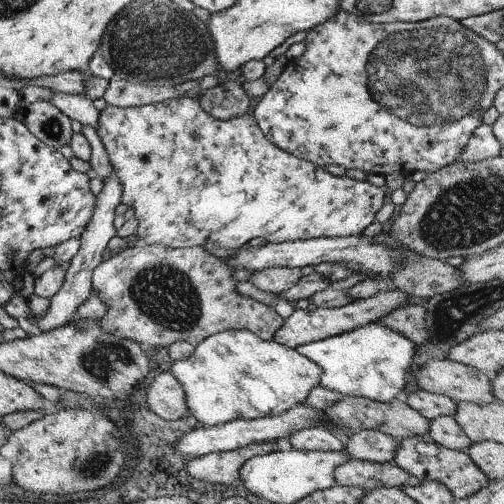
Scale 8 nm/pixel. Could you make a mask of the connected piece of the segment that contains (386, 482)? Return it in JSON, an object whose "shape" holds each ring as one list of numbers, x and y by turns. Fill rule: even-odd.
{"shape":[[352,458,334,470,334,480,338,486,363,490,374,490,380,486,402,489,406,486,418,486,422,482,396,466,394,461,378,464]]}

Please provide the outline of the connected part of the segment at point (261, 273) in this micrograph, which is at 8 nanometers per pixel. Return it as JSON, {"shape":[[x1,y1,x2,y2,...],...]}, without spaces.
{"shape":[[273,267,252,271,249,281,258,289,276,295,280,294,280,292,284,292,284,290,290,290,292,284,299,282,302,276,302,270,298,267,295,267,294,269]]}

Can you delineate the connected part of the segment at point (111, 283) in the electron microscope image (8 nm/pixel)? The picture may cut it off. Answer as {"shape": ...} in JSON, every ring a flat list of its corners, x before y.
{"shape":[[147,245,147,246,135,246,132,248,127,248,114,257,111,257,109,260,104,260,100,262,96,268,94,268,94,273,92,274,91,286,96,292,96,296,106,302,108,310,106,314,100,320,104,332,110,332,114,336,122,336,122,338,128,338,128,340,134,340,138,342,144,349,156,354,161,357,162,352,170,347,173,343,178,343,179,341,190,342,190,345,196,347,198,344,201,344,206,338,213,336,214,334,219,334,222,331,228,331,231,329,245,329,249,332,260,336,264,341,270,341,274,339,274,334,278,331,278,328,281,328,284,325,285,319,282,318,275,310,274,306,268,306,262,304,262,302,255,301,253,298,249,298,243,295,238,294,236,290,236,284,238,281,234,280,232,272,235,270,230,268,224,260,216,258,207,252,204,248,194,246,194,247,185,247,185,248,169,248,161,245]]}

